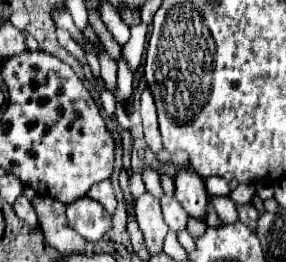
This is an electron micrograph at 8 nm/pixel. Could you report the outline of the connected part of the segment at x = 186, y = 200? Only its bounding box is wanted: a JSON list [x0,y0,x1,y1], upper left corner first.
[176,170,208,220]

